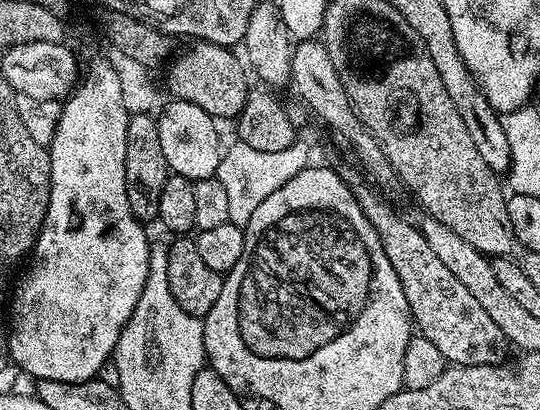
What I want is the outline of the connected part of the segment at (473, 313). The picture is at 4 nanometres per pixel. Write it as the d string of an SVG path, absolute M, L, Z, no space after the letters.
M357 171L344 172L345 184L353 190L355 201L359 201L359 209L363 209L375 233L379 233L383 253L387 253L387 261L391 261L391 269L395 269L395 277L399 277L403 285L403 297L407 297L409 313L416 330L439 349L446 364L504 364L505 354L511 351L511 344L505 338L503 329L499 329L499 325L491 321L490 315L483 310L483 305L475 301L475 296L456 279L455 273L451 273L451 269L447 269L447 265L439 261L439 256L431 250L431 245L427 245L427 237L423 237L420 226L403 219L387 200L381 199L379 192L372 191L361 180L362 172Z

